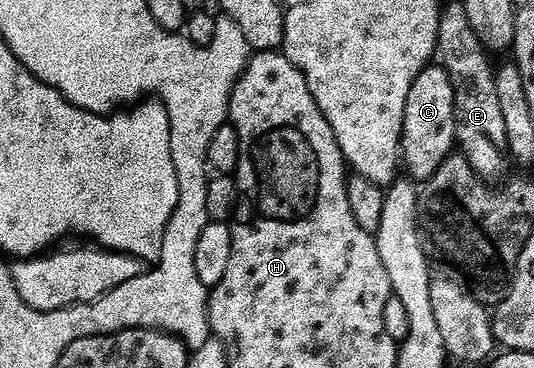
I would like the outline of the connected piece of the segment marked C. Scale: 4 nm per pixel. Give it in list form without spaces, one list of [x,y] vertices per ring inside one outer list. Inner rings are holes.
[[[430,63],[410,83],[410,95],[406,95],[406,111],[402,123],[402,135],[400,136],[400,156],[402,165],[408,168],[407,176],[413,182],[423,183],[427,177],[434,175],[438,169],[438,163],[446,159],[453,152],[456,145],[456,132],[454,131],[454,87],[450,87],[450,75],[438,63]]]

